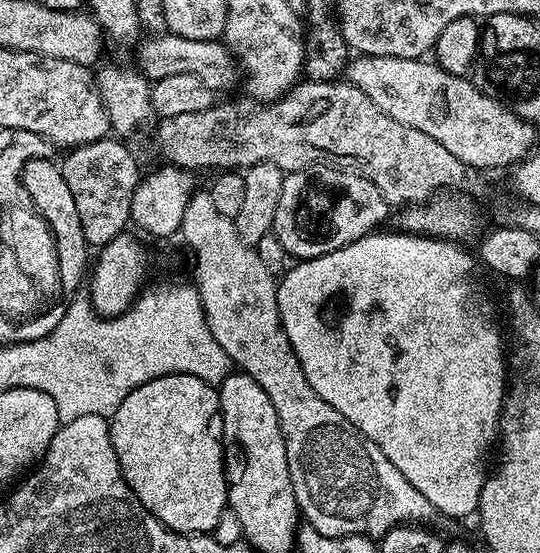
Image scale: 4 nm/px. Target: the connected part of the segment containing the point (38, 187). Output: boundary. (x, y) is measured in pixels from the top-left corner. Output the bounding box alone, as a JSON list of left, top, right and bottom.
[20,158,90,298]

